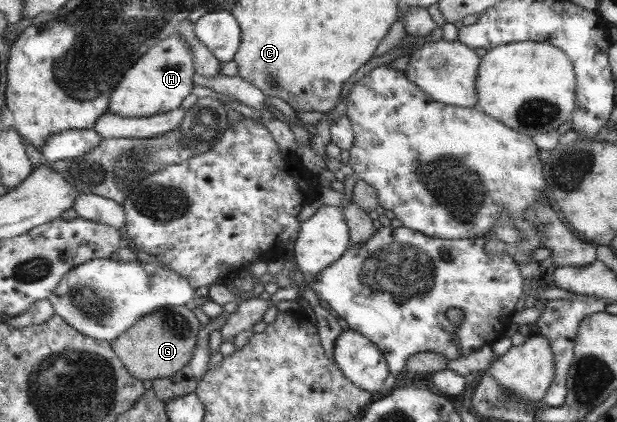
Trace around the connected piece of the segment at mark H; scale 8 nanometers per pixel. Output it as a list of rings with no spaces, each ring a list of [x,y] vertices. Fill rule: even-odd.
[[[178,32],[147,52],[123,78],[109,104],[109,111],[116,115],[140,118],[151,117],[180,108],[184,98],[194,88],[195,59],[187,40]]]

